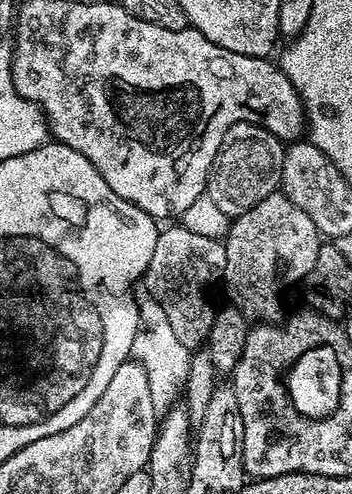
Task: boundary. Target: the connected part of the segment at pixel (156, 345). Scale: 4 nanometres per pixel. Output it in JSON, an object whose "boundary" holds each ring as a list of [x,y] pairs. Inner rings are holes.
{"boundary":[[[141,284],[133,293],[138,304],[138,326],[133,338],[132,359],[142,365],[149,378],[150,396],[153,397],[155,410],[165,412],[175,404],[173,402],[178,392],[180,395],[186,385],[188,372],[191,369],[191,352],[177,340],[177,336],[173,335],[165,310],[151,294],[151,290],[145,284]]]}

